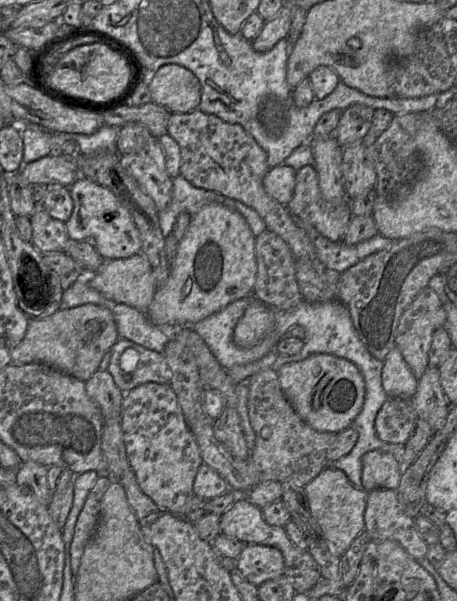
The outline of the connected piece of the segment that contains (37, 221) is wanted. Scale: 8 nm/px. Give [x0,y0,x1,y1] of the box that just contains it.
[29,206,68,253]

